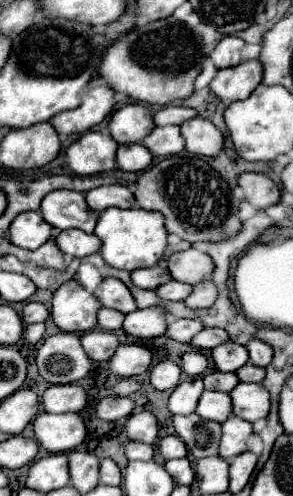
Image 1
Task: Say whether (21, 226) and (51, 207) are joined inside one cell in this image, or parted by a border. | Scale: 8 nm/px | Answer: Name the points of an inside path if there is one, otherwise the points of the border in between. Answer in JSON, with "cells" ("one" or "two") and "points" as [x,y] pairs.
{"cells":"two","points":[[38,211],[42,214],[44,221],[52,225],[52,227],[55,227],[55,230],[57,232]]}

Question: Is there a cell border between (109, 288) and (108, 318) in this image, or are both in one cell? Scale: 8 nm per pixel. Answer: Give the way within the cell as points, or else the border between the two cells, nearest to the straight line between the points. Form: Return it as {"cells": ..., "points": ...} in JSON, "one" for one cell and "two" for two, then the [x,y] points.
{"cells":"two","points":[[103,306],[110,309],[115,309],[116,311],[121,311],[122,313],[126,314]]}

